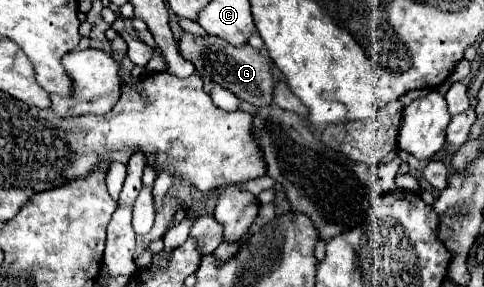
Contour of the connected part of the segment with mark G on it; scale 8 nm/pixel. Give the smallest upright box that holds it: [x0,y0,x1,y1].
[178,34,276,106]

